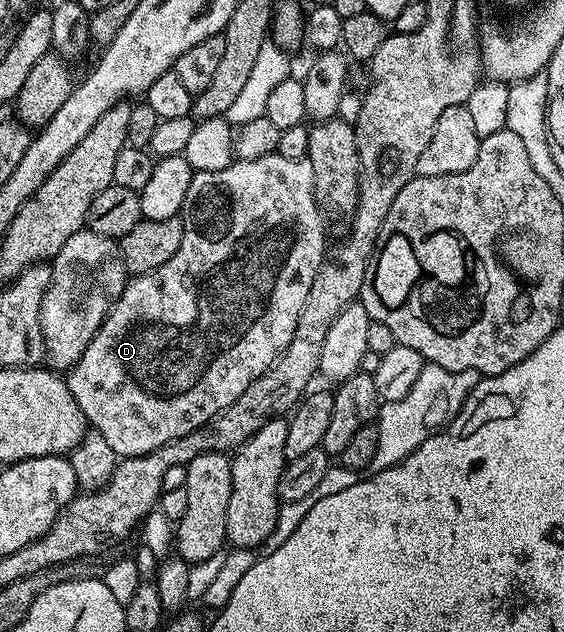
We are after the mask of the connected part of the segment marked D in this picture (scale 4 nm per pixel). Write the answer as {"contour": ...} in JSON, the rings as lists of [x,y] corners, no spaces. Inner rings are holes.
{"contour":[[[275,152],[263,155],[263,159],[234,160],[223,170],[194,172],[179,216],[183,223],[183,243],[179,243],[179,251],[175,251],[175,255],[171,255],[163,267],[134,276],[126,284],[125,290],[103,319],[99,331],[95,331],[91,343],[87,343],[87,351],[83,351],[83,355],[67,373],[69,390],[75,403],[79,403],[79,411],[83,411],[86,422],[97,429],[103,439],[107,439],[111,451],[115,451],[121,459],[147,455],[175,439],[183,439],[183,435],[191,435],[191,431],[203,428],[209,420],[231,407],[231,403],[235,403],[235,399],[239,399],[239,395],[243,395],[243,391],[247,391],[255,379],[263,376],[287,351],[295,335],[299,315],[303,315],[307,291],[311,291],[311,283],[315,283],[315,275],[327,256],[327,221],[315,199],[315,179],[308,159],[283,159],[283,155]]]}

